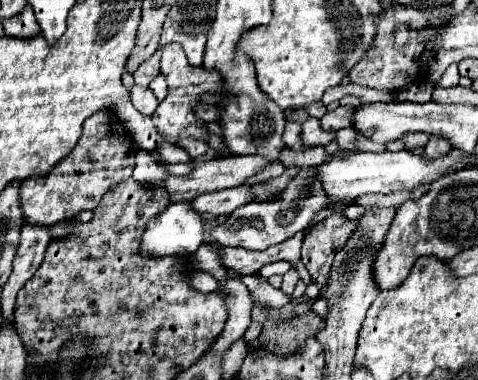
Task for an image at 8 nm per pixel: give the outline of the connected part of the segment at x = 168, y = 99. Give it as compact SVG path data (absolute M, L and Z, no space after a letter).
M170 43L164 47L164 53L162 53L162 63L160 63L160 71L162 75L166 77L166 81L170 81L170 87L168 87L168 95L160 101L160 105L156 107L154 115L152 115L152 123L156 125L158 133L168 141L168 143L176 143L184 137L194 137L194 139L202 139L202 141L208 141L210 133L208 133L208 127L202 119L198 119L198 115L194 113L194 107L196 107L196 101L198 97L204 93L204 91L210 91L210 93L220 93L220 89L224 87L224 79L222 75L216 71L216 69L206 69L206 67L194 67L188 63L186 59L186 53L180 45L176 43Z

